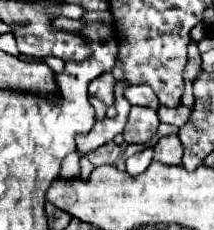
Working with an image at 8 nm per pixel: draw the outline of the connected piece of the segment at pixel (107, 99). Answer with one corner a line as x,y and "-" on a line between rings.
111,73
97,77
89,85
89,103
95,107
99,121
105,119
107,107
115,103
115,91
113,89
115,89
115,79

